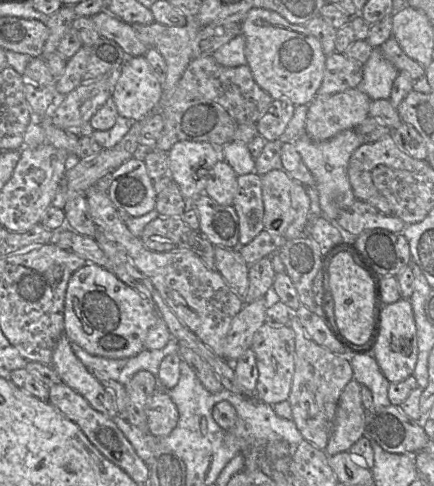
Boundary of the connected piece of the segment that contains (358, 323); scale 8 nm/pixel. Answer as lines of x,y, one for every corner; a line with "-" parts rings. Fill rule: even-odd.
347,253
337,254
326,269
328,283
335,303
334,321
340,332
350,341
366,344
374,332
378,286
374,277

